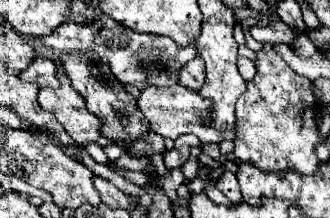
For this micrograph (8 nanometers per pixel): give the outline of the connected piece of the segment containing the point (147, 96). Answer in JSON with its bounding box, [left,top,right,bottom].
[136,84,234,144]

